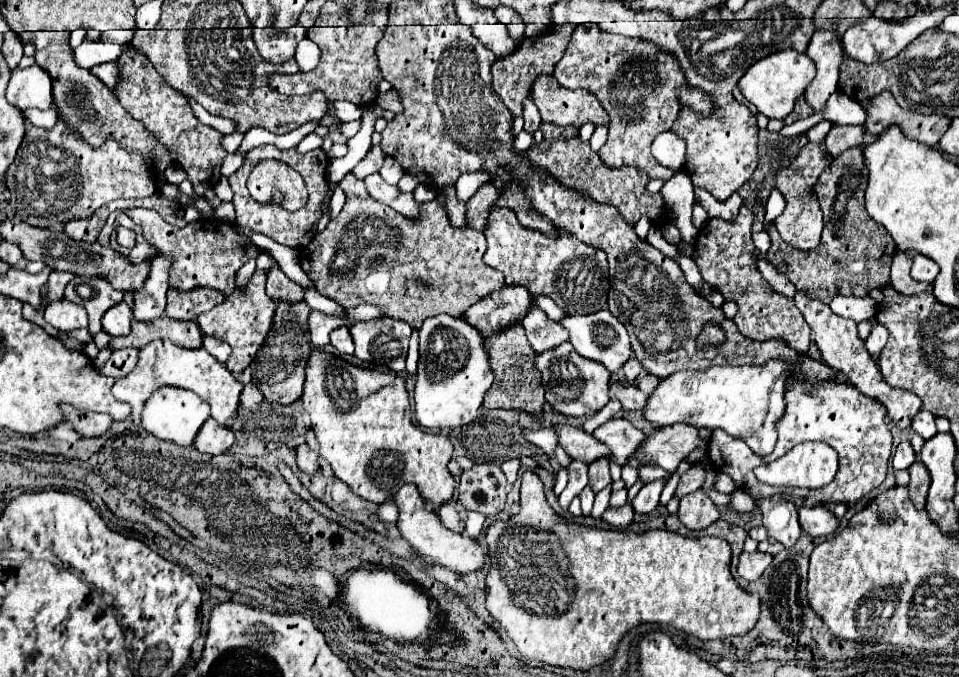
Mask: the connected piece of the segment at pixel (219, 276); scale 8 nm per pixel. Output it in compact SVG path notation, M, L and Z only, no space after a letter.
M133 208L125 210L129 218L141 220L143 236L149 244L157 246L159 254L173 258L171 278L169 284L177 290L191 290L199 286L209 286L225 296L229 296L235 290L235 274L237 270L251 258L259 256L259 248L251 244L249 238L239 236L233 224L225 224L219 220L201 220L191 222L185 228L177 230L175 226L167 224L157 212L145 210L145 208Z

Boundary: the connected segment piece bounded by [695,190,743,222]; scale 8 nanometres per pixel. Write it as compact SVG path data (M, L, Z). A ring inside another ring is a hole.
M695 190L695 198L709 212L711 218L721 218L725 222L733 222L739 214L739 208L743 206L743 198L737 192L729 196L725 202L717 202L709 192L703 190Z

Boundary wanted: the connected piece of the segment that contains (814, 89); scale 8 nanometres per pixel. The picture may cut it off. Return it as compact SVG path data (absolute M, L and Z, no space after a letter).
M817 30L807 46L807 52L811 60L817 66L817 74L809 88L805 90L805 98L809 106L821 110L827 102L827 98L837 90L839 80L839 64L843 60L841 42L835 30Z

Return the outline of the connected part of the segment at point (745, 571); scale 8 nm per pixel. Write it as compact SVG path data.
M743 552L741 558L739 558L737 572L745 580L757 580L767 570L767 566L771 564L771 560L773 560L771 554L763 554L763 552L749 554L749 552Z

